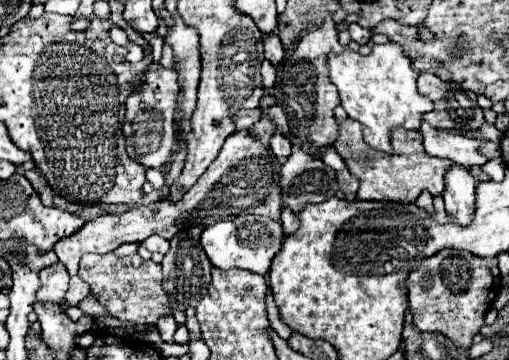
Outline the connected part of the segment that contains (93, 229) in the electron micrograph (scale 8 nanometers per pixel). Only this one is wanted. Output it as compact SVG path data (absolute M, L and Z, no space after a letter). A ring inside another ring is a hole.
M241 130L231 134L215 162L205 170L205 174L197 180L197 184L185 192L185 198L171 202L161 200L159 204L141 206L135 210L129 210L121 216L101 216L91 222L87 222L81 230L77 230L73 236L67 236L55 244L55 254L65 264L71 276L77 274L77 266L83 254L107 254L115 250L121 244L127 242L143 242L151 234L159 234L167 240L171 240L179 230L185 228L185 224L205 224L215 220L225 220L229 216L241 216L241 214L259 214L269 218L279 218L281 214L281 194L277 186L281 162L273 156L269 148L259 144L249 136L249 130ZM273 162L275 162L275 184L273 184Z

